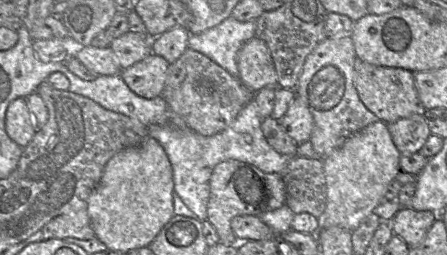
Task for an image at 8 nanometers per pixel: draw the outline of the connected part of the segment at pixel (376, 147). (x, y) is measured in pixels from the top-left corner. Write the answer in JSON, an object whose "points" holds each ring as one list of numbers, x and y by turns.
{"points":[[378,120,347,137,331,154,322,159,326,180,326,206,318,217,319,229,337,226,349,231,355,230,368,215,384,200,389,183,400,171,401,153,394,145,387,124]]}

